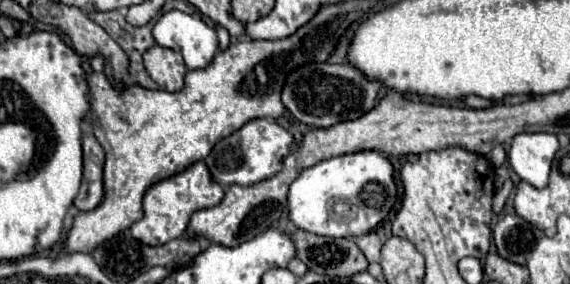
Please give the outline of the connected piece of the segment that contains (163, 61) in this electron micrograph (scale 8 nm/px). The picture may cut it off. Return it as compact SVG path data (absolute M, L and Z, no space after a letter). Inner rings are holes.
M153 46L143 56L145 68L149 76L157 82L157 86L165 92L179 92L185 86L185 62L183 56L175 50Z

